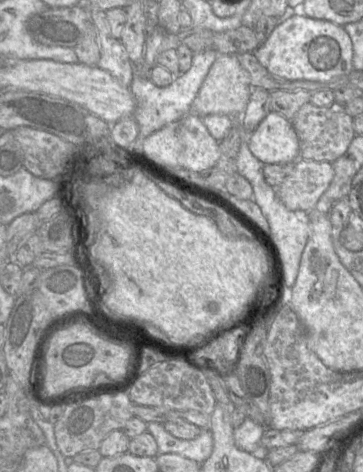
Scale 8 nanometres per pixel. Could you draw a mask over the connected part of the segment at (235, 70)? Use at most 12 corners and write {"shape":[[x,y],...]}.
{"shape":[[218,54],[191,113],[241,117],[249,73],[237,55]]}

